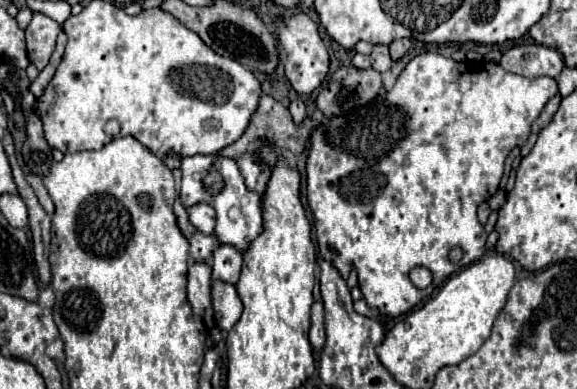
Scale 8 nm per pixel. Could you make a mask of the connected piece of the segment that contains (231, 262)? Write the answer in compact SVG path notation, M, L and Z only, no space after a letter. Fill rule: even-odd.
M217 245L213 251L213 279L221 279L225 283L235 285L239 281L239 273L243 267L243 257L231 245Z

